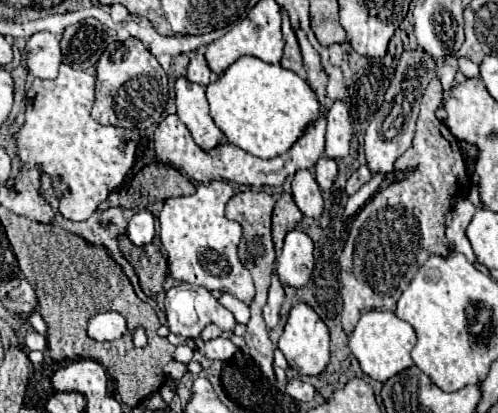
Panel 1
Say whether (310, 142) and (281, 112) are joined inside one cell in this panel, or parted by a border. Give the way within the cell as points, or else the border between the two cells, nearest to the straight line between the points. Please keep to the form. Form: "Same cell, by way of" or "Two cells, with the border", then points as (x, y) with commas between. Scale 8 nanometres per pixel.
Two cells, with the border (271, 159), (286, 154), (302, 138), (305, 131), (321, 117), (320, 108), (322, 106)

